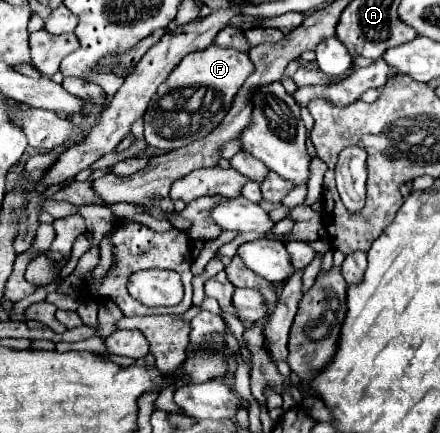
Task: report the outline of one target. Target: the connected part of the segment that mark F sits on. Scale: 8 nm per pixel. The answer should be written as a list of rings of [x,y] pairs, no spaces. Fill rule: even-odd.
[[[216,45],[206,47],[204,51],[196,51],[180,61],[180,65],[166,77],[166,81],[158,87],[156,97],[152,99],[148,111],[144,113],[144,137],[150,147],[172,151],[194,143],[196,139],[204,139],[210,131],[214,131],[224,119],[228,107],[232,105],[234,95],[244,85],[248,75],[254,71],[248,53],[236,49],[222,49]],[[206,89],[206,97],[194,97],[194,91]],[[192,97],[196,101],[194,111],[186,111],[184,103]]]

